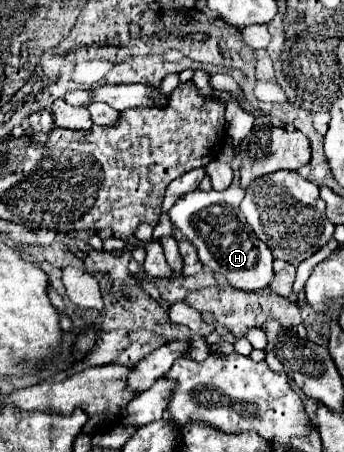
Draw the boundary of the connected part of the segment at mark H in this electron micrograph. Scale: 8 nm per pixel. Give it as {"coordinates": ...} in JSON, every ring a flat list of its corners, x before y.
{"coordinates":[[232,161,234,181,226,191,202,191,194,189,186,193,170,211,170,219,174,227,186,235,186,239,196,247,198,257,204,267,214,273,226,277,232,287,246,289,246,291,260,291,272,281,272,253,264,241,254,237,250,225,246,225,246,217,242,217,240,203,245,196,245,191,238,185,238,169,240,161]]}

